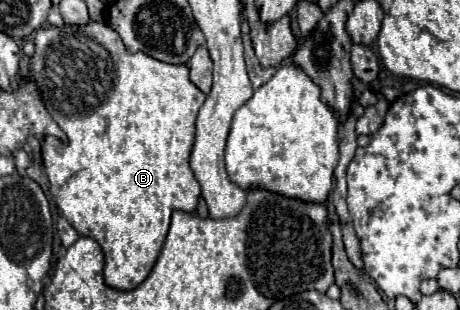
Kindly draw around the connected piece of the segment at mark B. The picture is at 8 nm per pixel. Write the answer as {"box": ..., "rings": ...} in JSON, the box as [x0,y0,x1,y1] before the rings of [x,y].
{"box":[30,22,206,290],"rings":[[[90,22],[86,26],[64,24],[60,28],[56,28],[56,26],[40,28],[40,30],[36,30],[34,46],[36,46],[36,52],[34,52],[32,62],[30,62],[30,78],[38,84],[38,88],[42,92],[42,100],[46,104],[46,110],[50,112],[54,122],[62,128],[62,132],[66,132],[66,138],[68,138],[68,142],[58,142],[58,138],[54,138],[54,136],[46,136],[42,140],[42,164],[44,164],[44,172],[46,172],[50,183],[50,194],[52,194],[54,202],[58,204],[62,216],[76,228],[76,232],[82,236],[90,236],[90,238],[98,240],[98,244],[102,246],[104,260],[106,260],[106,264],[104,264],[106,284],[112,288],[118,288],[118,290],[132,290],[138,284],[142,284],[146,280],[146,276],[150,274],[150,270],[152,270],[152,266],[154,266],[154,262],[162,250],[162,244],[166,240],[166,232],[170,226],[170,214],[174,210],[194,212],[198,206],[200,184],[198,184],[198,180],[190,168],[190,152],[192,152],[192,144],[194,144],[196,112],[204,104],[206,96],[190,82],[188,66],[166,64],[166,62],[160,62],[152,56],[146,56],[144,52],[136,52],[136,54],[126,52],[120,36],[104,22]]]}

